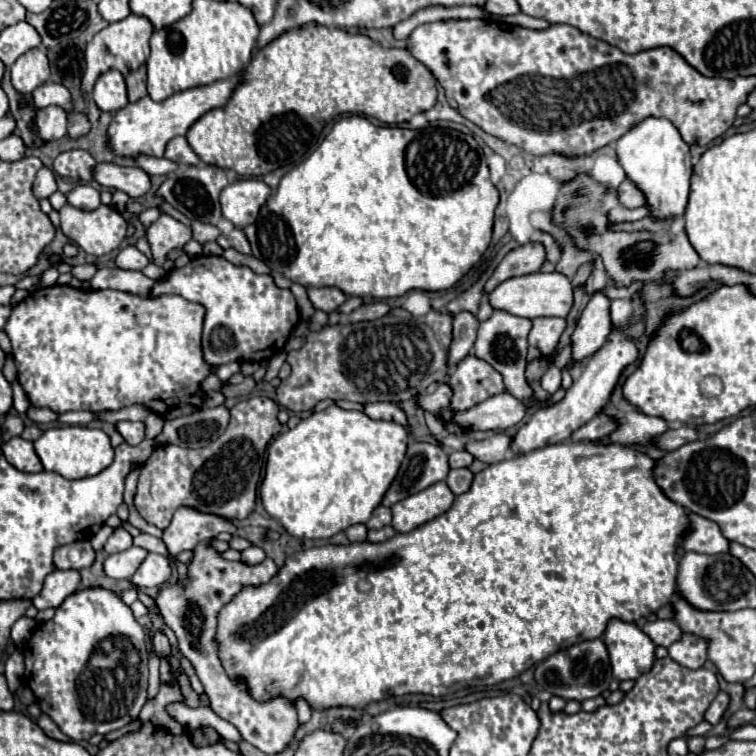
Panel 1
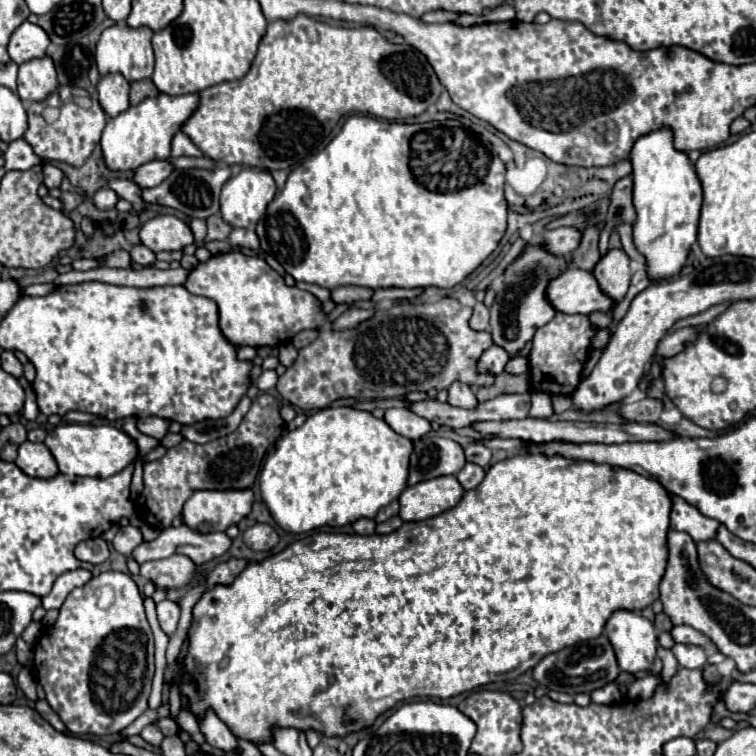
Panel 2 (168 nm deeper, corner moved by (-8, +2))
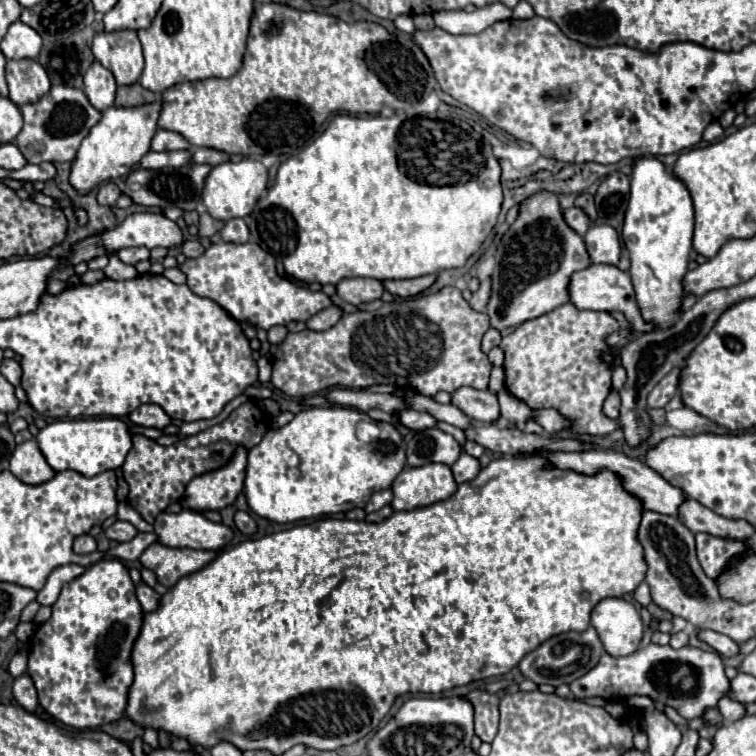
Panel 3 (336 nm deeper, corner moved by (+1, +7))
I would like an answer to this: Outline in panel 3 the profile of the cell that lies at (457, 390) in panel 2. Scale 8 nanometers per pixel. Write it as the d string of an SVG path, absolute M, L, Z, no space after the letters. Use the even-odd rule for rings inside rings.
M459 388L451 394L451 404L455 404L465 416L481 424L497 424L499 420L499 402L497 396L489 390Z

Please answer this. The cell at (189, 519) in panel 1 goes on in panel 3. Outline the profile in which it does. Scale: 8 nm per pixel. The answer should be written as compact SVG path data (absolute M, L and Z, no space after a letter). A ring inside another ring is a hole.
M239 446L233 458L213 472L205 472L187 484L183 506L189 510L223 510L243 490L247 450Z

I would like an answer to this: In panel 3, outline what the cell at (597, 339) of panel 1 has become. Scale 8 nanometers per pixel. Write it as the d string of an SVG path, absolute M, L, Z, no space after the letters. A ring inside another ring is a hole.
M593 224L583 236L593 264L617 264L621 254L619 236L613 226Z

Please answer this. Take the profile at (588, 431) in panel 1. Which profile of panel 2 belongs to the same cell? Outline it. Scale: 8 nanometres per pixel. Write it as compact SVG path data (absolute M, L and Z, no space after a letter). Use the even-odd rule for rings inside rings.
M639 389L635 390L628 398L638 400L636 403L622 403L618 413L626 421L636 421L636 423L656 423L660 413L662 413L662 403L656 399L643 399L644 393Z

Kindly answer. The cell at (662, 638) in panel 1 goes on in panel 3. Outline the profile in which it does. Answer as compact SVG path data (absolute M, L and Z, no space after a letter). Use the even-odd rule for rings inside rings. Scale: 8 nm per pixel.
M699 630L699 638L701 638L703 642L707 642L709 646L713 646L721 656L727 656L727 658L737 656L739 650L741 650L741 646L739 646L735 640L731 640L731 638L725 636L725 634L713 632L713 630Z

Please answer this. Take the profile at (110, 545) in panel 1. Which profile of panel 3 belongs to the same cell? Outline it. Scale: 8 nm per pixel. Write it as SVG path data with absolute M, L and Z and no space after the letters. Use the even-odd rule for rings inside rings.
M117 520L113 526L109 526L105 530L105 536L115 542L129 542L135 538L135 534L137 534L137 528L129 522L123 522L123 520Z

